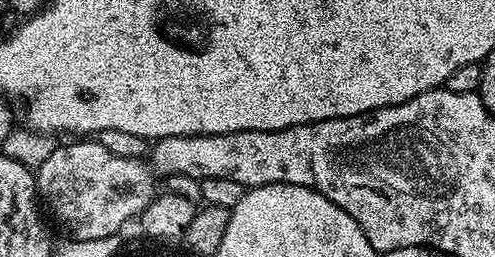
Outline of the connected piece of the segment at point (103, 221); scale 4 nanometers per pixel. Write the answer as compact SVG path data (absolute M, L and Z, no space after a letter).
M96 139L66 142L64 145L57 144L46 161L36 169L37 194L43 204L50 207L55 219L73 234L71 236L75 240L97 240L117 234L126 222L139 218L150 201L155 199L158 193L154 183L156 177L145 160L118 157Z

